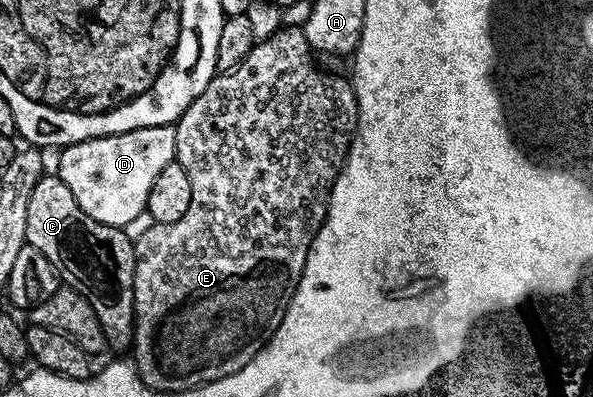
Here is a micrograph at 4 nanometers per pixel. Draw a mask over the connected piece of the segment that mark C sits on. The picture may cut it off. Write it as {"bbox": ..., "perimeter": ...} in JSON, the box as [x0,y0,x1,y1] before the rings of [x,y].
{"bbox":[26,173,135,351],"perimeter":[[[43,173],[40,181],[36,181],[36,189],[32,189],[32,197],[28,197],[28,229],[26,230],[26,241],[29,246],[40,249],[40,253],[44,253],[44,257],[48,257],[48,261],[52,261],[52,265],[56,269],[59,280],[65,286],[76,289],[76,293],[80,293],[88,301],[88,305],[92,305],[96,317],[100,320],[100,325],[106,334],[107,344],[111,348],[122,351],[131,346],[134,341],[134,245],[135,240],[126,236],[127,232],[121,227],[113,227],[112,225],[104,225],[100,221],[96,221],[92,217],[88,217],[88,213],[84,213],[84,209],[80,209],[80,205],[76,205],[76,197],[72,197],[72,189],[68,189],[68,185],[64,185],[64,181],[56,173]]]}

